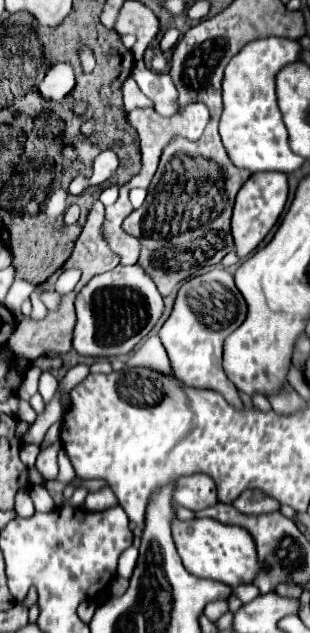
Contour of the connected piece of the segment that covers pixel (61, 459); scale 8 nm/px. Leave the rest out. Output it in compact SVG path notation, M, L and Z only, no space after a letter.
M61 449L58 454L59 474L58 481L60 482L72 482L76 476L70 459L68 458L64 449Z

